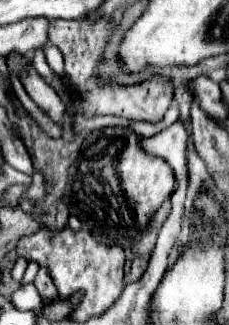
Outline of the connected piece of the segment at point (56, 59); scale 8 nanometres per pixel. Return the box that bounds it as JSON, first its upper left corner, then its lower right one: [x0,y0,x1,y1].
[45,46,66,77]

